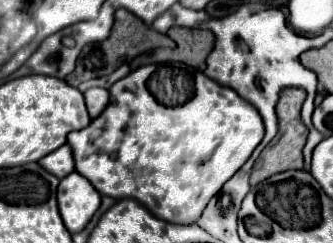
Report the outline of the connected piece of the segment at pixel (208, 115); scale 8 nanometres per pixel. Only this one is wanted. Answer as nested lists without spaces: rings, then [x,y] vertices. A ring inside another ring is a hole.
[[[185,63],[139,67],[115,83],[109,95],[105,111],[85,129],[73,131],[67,137],[75,157],[75,171],[87,177],[101,195],[115,199],[131,197],[169,223],[195,223],[209,199],[241,169],[263,139],[263,121],[251,103]]]

